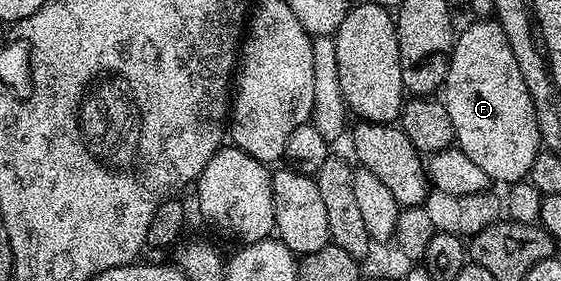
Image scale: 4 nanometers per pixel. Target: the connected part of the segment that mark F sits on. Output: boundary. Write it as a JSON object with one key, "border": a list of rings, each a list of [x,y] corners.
{"border":[[[497,20],[489,21],[474,22],[463,34],[461,31],[455,37],[454,52],[450,55],[450,67],[444,83],[444,101],[452,118],[457,149],[462,150],[464,156],[468,156],[468,160],[476,163],[495,183],[509,184],[521,182],[529,175],[532,160],[536,160],[540,152],[540,139],[532,96],[528,96],[528,87],[520,77],[512,48],[508,48],[508,36],[504,36],[504,28],[500,28]]]}

